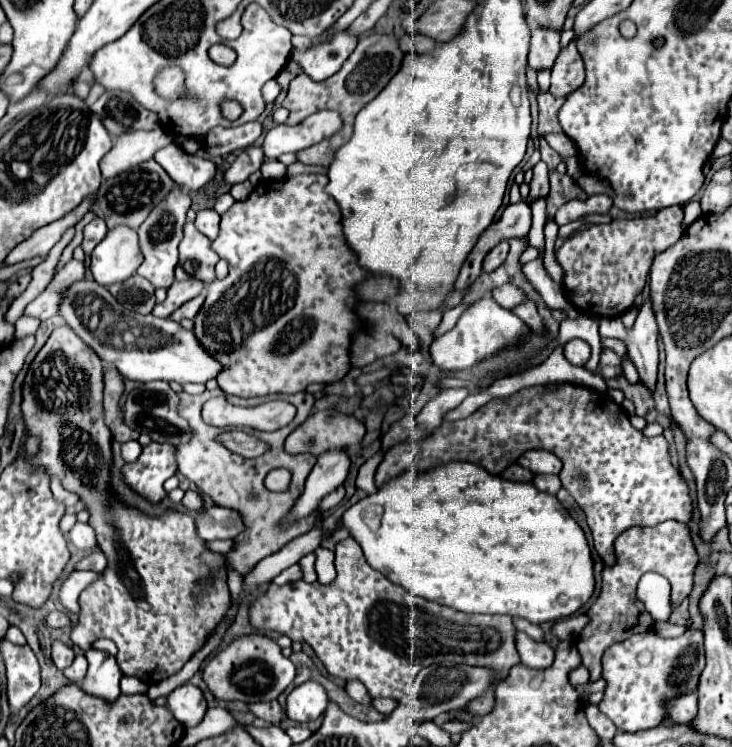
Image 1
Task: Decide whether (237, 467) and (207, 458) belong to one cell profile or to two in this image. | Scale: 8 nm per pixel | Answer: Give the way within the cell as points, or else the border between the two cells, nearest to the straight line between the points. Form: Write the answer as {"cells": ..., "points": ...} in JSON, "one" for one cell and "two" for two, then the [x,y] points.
{"cells":"one","points":[[220,470]]}

